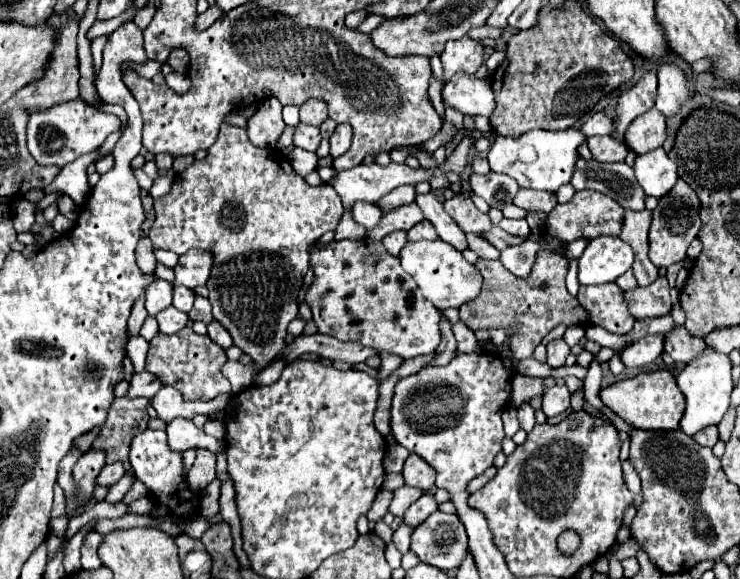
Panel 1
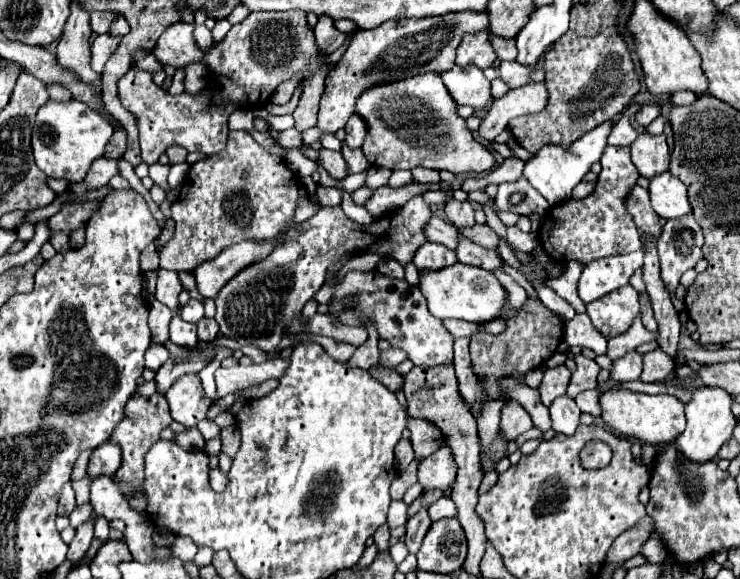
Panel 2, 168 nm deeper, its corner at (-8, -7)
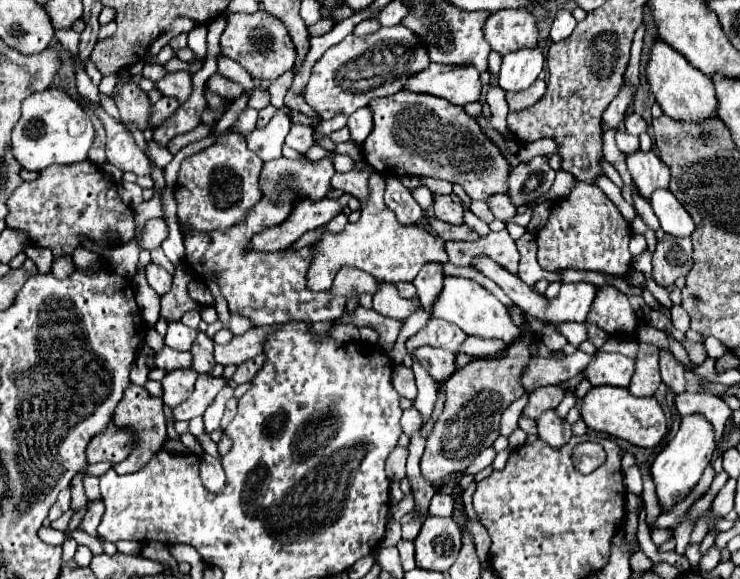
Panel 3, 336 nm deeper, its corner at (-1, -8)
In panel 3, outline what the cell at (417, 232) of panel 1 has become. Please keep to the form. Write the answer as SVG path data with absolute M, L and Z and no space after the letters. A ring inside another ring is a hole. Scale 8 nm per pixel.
M433 263L433 265L425 265L425 269L421 269L421 273L415 277L413 285L417 287L417 295L421 301L423 311L431 317L431 307L435 303L435 299L439 297L441 289L443 289L443 273L441 273L441 263Z

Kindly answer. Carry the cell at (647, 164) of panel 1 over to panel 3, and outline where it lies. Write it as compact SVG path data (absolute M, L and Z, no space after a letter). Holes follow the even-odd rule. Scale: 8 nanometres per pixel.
M659 189L651 197L651 207L661 223L661 229L671 237L691 237L695 223L683 205L673 197L671 191Z

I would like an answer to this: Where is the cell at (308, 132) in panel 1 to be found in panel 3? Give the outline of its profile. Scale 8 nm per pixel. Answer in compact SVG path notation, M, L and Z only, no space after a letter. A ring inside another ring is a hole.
M371 167L353 169L353 171L349 171L349 173L335 173L331 185L333 185L333 189L339 189L339 191L349 193L349 195L353 195L355 199L363 201L363 199L369 197L369 187L367 187L367 183L369 183L371 173L375 173Z

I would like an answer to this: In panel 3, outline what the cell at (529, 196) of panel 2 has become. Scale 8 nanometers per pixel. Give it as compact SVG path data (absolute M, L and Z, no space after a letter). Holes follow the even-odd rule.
M533 157L519 163L509 175L509 197L519 207L527 201L543 197L555 181L555 171L549 167L547 157Z

